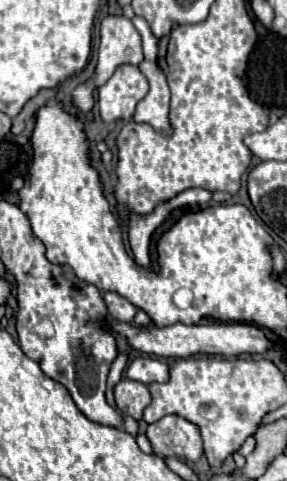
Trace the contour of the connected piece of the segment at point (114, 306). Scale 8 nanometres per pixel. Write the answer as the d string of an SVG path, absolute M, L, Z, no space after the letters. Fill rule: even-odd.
M109 291L109 293L103 295L103 299L105 299L107 311L109 311L111 317L115 317L115 319L119 319L119 321L129 321L129 323L133 321L133 317L135 317L135 313L137 313L137 307L135 307L133 303L129 303L125 297Z

